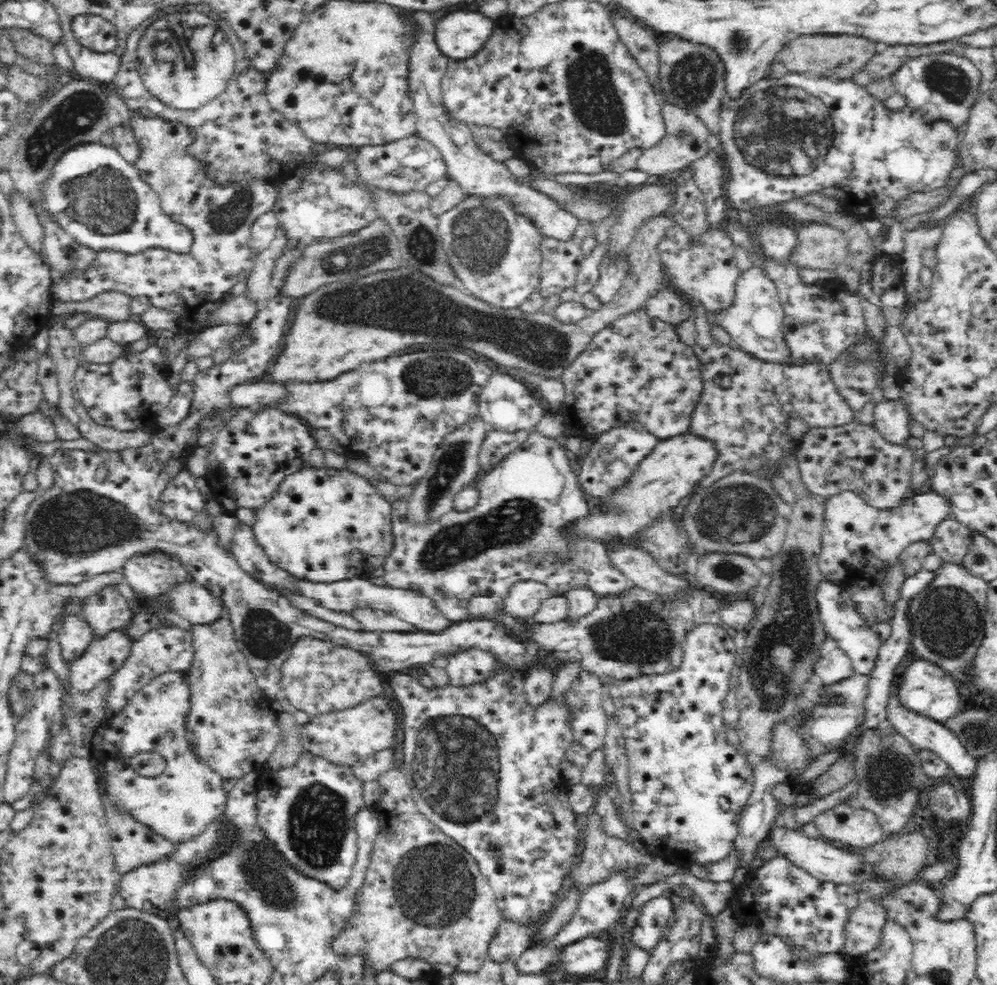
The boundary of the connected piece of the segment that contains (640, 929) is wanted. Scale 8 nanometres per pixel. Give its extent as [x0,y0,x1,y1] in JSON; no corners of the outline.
[632,893,674,951]

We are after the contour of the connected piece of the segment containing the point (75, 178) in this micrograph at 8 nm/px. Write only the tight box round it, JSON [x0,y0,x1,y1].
[44,144,193,255]

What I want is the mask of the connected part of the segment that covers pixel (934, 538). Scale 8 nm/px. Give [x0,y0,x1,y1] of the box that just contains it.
[929,516,972,564]

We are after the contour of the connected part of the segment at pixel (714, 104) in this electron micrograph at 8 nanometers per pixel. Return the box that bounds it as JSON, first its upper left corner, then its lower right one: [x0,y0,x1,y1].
[655,39,725,139]

